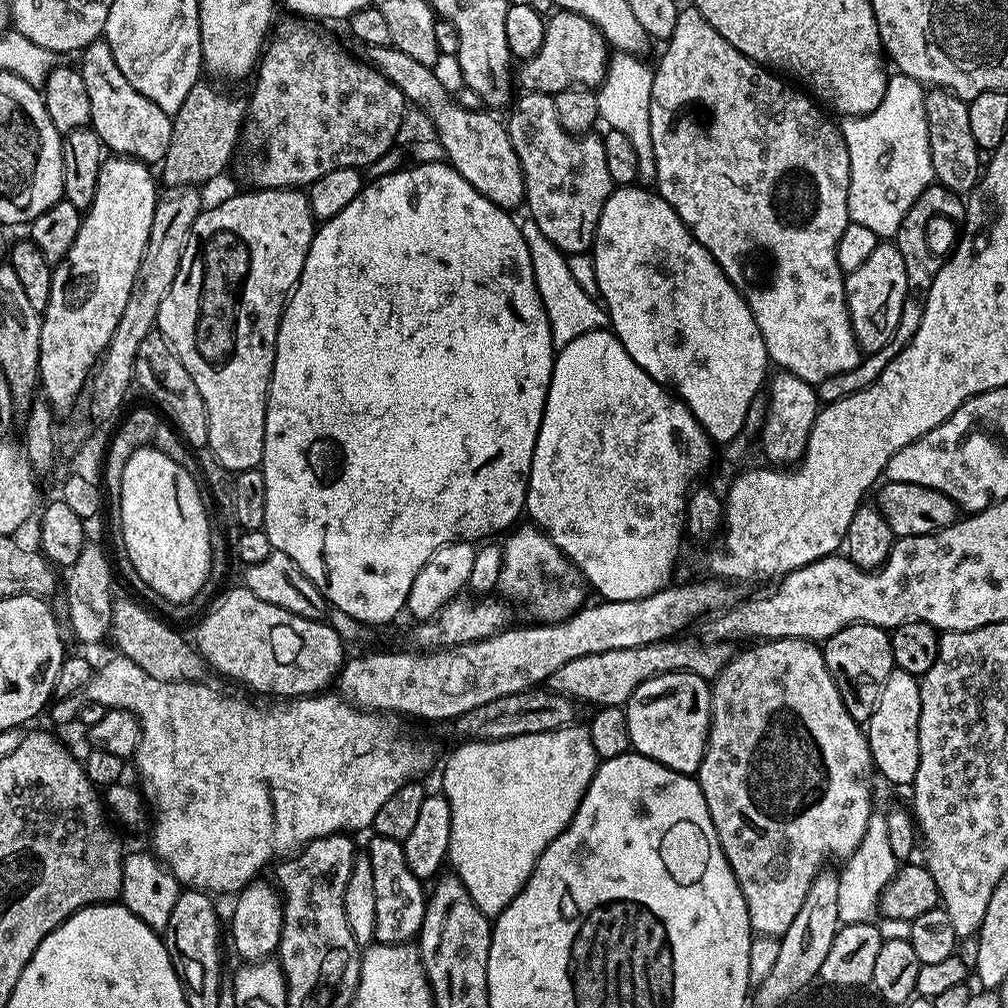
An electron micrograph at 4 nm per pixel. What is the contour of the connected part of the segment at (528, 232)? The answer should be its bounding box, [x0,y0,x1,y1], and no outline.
[519,219,608,349]

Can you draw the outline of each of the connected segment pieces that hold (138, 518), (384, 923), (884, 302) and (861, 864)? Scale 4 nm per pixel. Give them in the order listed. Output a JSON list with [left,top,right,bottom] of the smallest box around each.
[[120,447,212,603],[366,835,425,944],[844,243,908,353],[838,814,898,924]]

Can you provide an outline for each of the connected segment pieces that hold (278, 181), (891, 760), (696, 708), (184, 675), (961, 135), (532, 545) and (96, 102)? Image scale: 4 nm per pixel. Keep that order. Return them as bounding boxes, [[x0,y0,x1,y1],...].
[[235,18,406,190],[866,670,922,785],[626,672,712,774],[110,599,206,682],[924,88,982,193],[498,522,586,624],[78,38,172,166]]

